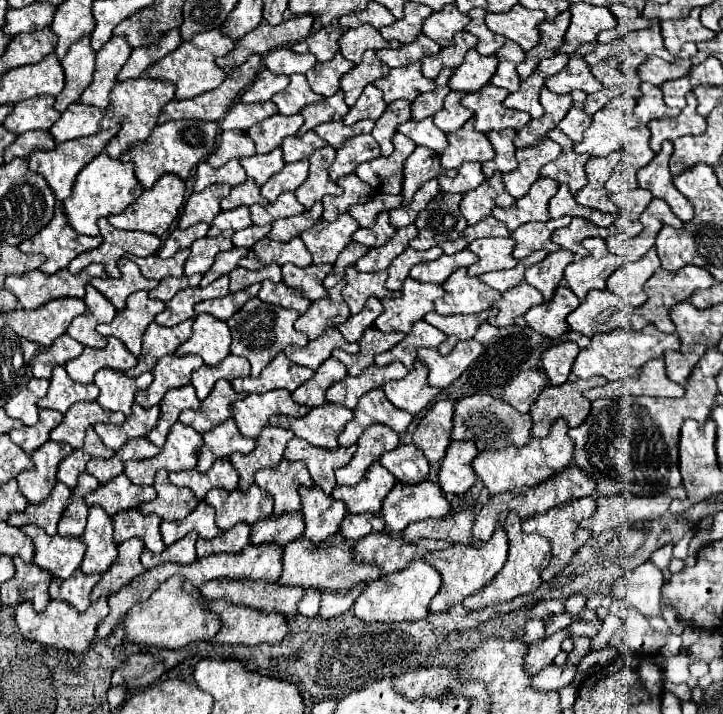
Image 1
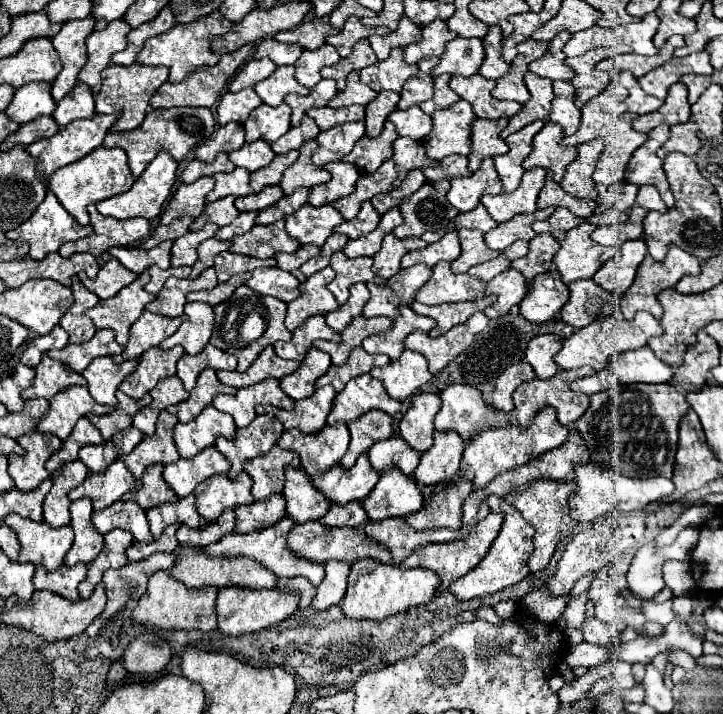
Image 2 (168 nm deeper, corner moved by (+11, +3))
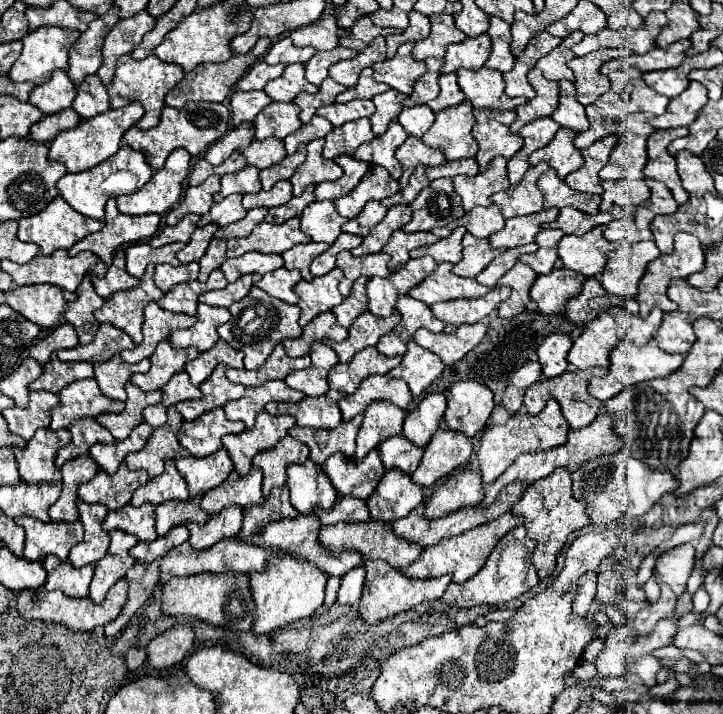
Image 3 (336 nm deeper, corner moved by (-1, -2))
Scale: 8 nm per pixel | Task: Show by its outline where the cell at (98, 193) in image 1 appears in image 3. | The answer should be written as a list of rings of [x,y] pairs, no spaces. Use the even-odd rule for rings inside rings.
[[[122,145],[120,151],[112,157],[108,157],[104,163],[88,169],[88,171],[80,171],[80,173],[66,173],[60,181],[58,181],[58,189],[60,195],[64,197],[64,201],[78,213],[82,213],[84,217],[92,217],[102,221],[104,219],[104,205],[110,197],[120,197],[126,193],[136,193],[138,189],[142,189],[152,177],[152,169],[144,159],[144,153],[130,149],[128,145]]]

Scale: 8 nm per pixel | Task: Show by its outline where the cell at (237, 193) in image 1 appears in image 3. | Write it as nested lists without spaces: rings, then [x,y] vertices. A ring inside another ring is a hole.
[[[246,165],[242,171],[238,173],[232,173],[232,175],[224,175],[222,177],[222,189],[218,193],[220,199],[228,197],[228,195],[234,195],[234,193],[240,193],[240,195],[246,195],[246,193],[256,193],[262,189],[260,185],[260,179],[258,179],[258,169],[256,167],[250,167]]]

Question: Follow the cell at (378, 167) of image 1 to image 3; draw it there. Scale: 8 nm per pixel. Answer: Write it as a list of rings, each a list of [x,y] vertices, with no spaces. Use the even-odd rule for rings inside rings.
[[[392,121],[392,125],[388,125],[388,131],[384,135],[374,137],[366,145],[360,145],[354,159],[366,161],[366,163],[372,163],[372,165],[380,165],[392,177],[398,179],[402,175],[402,165],[398,163],[394,153],[406,139],[408,139],[408,133],[404,131],[404,127],[398,121]]]

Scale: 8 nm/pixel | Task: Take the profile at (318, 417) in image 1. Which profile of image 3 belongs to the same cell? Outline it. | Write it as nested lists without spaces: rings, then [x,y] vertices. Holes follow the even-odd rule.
[[[328,391],[320,397],[304,397],[300,403],[276,403],[268,405],[268,411],[274,415],[292,415],[300,427],[310,429],[334,429],[342,423],[342,413],[338,409],[338,399],[342,395]]]

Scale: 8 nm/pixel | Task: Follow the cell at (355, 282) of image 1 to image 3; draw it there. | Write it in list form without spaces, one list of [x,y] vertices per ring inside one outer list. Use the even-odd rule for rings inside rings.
[[[350,251],[338,253],[336,267],[340,267],[344,271],[344,279],[340,283],[340,293],[344,297],[350,297],[352,283],[358,277],[390,277],[388,261],[390,261],[390,257],[386,253],[376,253],[370,257],[354,257]]]

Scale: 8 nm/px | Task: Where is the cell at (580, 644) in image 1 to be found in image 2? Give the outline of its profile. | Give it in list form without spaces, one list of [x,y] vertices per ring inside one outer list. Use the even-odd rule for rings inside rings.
[[[582,592],[576,598],[570,598],[568,608],[564,612],[564,618],[568,620],[568,628],[576,628],[584,624],[584,612],[586,612],[586,602],[588,602],[588,592]]]

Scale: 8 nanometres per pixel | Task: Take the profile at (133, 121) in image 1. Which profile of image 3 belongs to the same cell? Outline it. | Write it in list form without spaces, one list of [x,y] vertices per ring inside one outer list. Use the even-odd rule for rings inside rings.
[[[122,55],[122,57],[118,59],[118,65],[116,65],[114,79],[112,79],[112,83],[108,85],[110,107],[112,107],[112,109],[120,109],[120,107],[130,105],[130,103],[140,103],[140,105],[144,107],[144,117],[136,123],[136,127],[140,127],[140,129],[156,127],[158,121],[160,121],[160,113],[162,113],[162,107],[164,107],[164,97],[166,97],[166,93],[168,93],[182,77],[184,77],[184,71],[182,71],[180,65],[158,61],[156,55],[148,55],[148,57],[142,59],[142,61],[136,61],[136,59],[132,59],[130,55]]]

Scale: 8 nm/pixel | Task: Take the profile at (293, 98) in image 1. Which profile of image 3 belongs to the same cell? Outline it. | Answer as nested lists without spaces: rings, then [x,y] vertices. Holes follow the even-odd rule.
[[[296,63],[296,65],[288,65],[284,69],[284,73],[272,81],[268,81],[268,85],[264,87],[264,91],[268,93],[268,97],[276,103],[288,103],[294,101],[294,97],[298,93],[316,93],[318,87],[308,83],[304,77],[304,65]]]

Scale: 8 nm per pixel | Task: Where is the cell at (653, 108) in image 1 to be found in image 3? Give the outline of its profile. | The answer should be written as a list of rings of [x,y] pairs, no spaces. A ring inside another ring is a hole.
[[[634,77],[630,83],[634,87],[630,97],[640,107],[640,111],[648,111],[648,113],[654,113],[654,115],[666,113],[666,107],[670,103],[668,97],[658,95],[656,91],[652,91],[648,85],[644,85],[644,81],[640,77]]]

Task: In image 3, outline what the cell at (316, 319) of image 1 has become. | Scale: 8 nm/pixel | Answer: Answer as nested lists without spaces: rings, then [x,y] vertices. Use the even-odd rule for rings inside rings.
[[[336,267],[330,273],[322,277],[314,277],[314,281],[300,281],[296,285],[296,293],[300,297],[298,307],[302,309],[300,315],[300,325],[306,327],[316,315],[328,313],[332,307],[340,305],[344,297],[338,291],[338,283],[342,281],[342,271]]]

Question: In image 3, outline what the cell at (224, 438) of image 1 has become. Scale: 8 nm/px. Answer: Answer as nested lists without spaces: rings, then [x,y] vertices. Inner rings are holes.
[[[212,409],[194,421],[184,421],[178,431],[178,441],[194,457],[206,457],[222,447],[222,437],[242,433],[242,421],[230,421],[222,409]]]

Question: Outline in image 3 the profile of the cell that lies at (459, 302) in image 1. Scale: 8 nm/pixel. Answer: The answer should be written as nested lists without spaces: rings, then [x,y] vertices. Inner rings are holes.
[[[440,263],[436,273],[410,289],[410,297],[424,301],[426,305],[434,305],[438,301],[454,301],[454,299],[476,299],[488,293],[490,289],[480,285],[476,279],[464,279],[452,273],[452,263]]]

